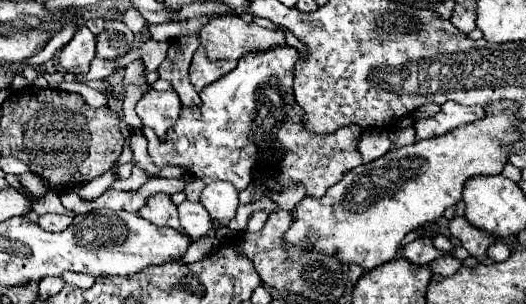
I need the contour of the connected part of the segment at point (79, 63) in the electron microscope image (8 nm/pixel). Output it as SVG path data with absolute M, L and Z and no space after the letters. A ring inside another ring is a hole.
M79 26L71 42L59 52L61 66L71 74L87 74L95 58L95 36L87 26Z

